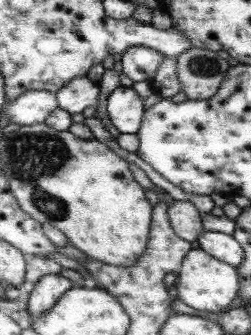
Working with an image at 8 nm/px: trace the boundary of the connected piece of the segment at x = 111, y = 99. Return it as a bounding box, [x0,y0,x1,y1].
[106,86,144,134]

